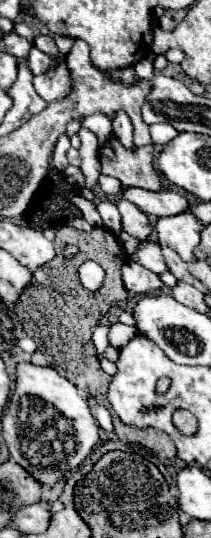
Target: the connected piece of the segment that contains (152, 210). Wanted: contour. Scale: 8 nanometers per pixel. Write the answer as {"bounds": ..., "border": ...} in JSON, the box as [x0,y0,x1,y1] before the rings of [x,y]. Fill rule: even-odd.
{"bounds":[121,187,189,217],"border":[[[125,187],[121,193],[121,199],[127,199],[135,203],[143,213],[147,215],[157,215],[157,217],[169,217],[177,215],[189,209],[189,203],[185,197],[181,197],[177,191],[147,191],[147,189],[137,189],[137,187]]]}

